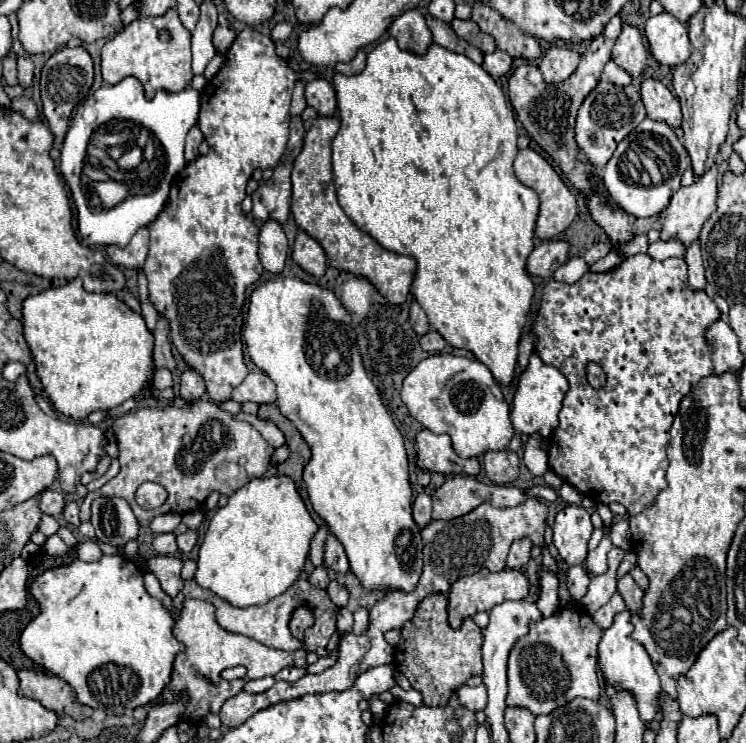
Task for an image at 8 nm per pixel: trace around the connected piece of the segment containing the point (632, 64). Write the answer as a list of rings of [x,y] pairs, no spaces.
[[[630,23],[622,25],[622,33],[616,39],[614,49],[612,49],[612,59],[616,61],[616,65],[626,69],[632,77],[636,77],[644,71],[648,51],[642,43],[642,35],[640,35],[638,27],[634,27]]]

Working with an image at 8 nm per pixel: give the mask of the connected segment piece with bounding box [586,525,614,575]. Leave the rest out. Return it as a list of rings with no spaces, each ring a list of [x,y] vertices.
[[[612,525],[604,527],[604,537],[602,537],[600,545],[598,545],[594,551],[590,551],[588,557],[586,557],[586,565],[588,565],[588,571],[590,571],[592,575],[602,575],[602,573],[606,573],[606,569],[608,569],[608,565],[606,565],[606,555],[608,555],[608,551],[614,547],[612,541],[610,541],[610,527],[612,527]]]

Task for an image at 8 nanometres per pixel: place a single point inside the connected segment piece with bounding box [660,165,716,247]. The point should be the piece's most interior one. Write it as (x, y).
(690, 206)

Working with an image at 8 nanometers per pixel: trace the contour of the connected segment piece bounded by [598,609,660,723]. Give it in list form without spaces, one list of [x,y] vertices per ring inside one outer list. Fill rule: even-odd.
[[[624,609],[622,613],[614,615],[614,623],[604,631],[600,645],[598,645],[598,659],[600,659],[600,669],[602,675],[610,685],[618,685],[622,689],[628,689],[634,693],[634,699],[638,703],[638,711],[642,721],[652,721],[654,715],[658,713],[658,695],[660,695],[660,679],[654,671],[654,665],[638,641],[632,639],[632,623],[630,623],[630,611]]]

